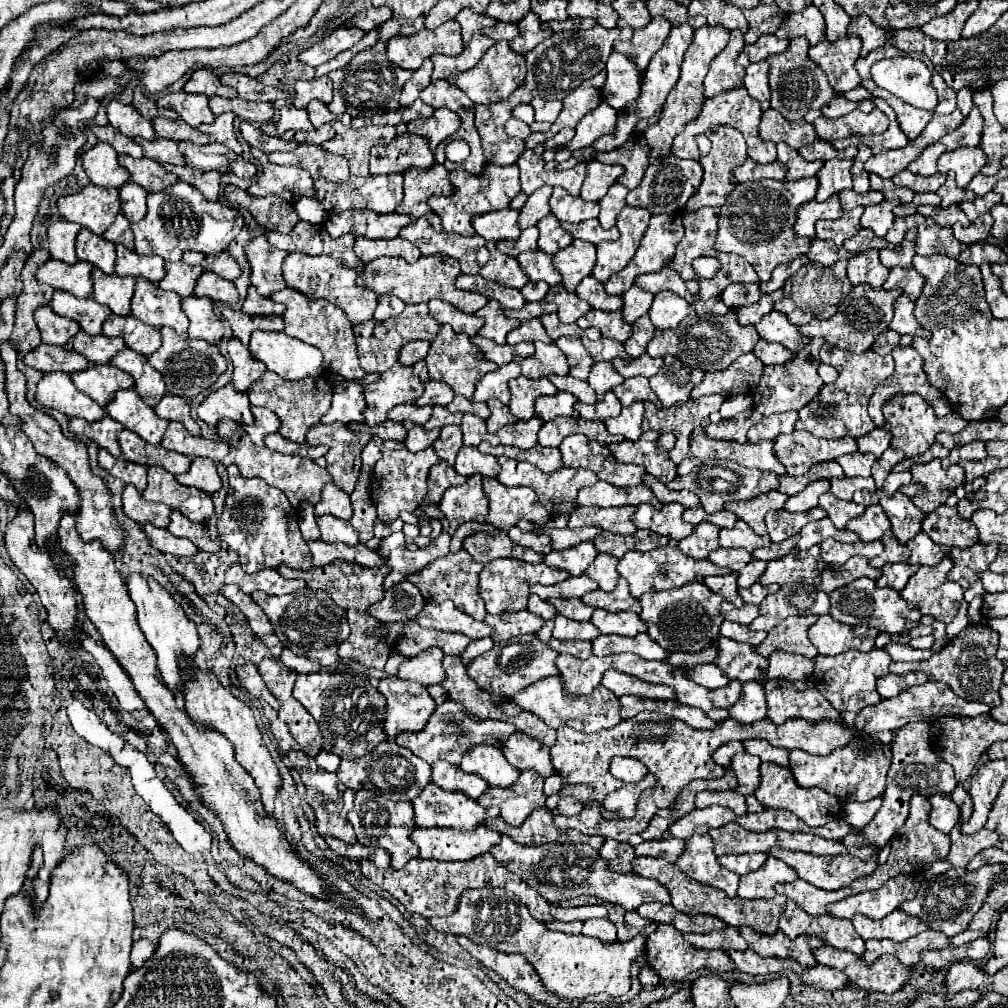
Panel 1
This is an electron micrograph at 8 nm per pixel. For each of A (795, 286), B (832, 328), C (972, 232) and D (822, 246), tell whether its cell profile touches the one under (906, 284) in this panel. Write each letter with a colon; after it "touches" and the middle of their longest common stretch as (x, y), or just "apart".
A: apart
B: touches (893, 288)
C: apart
D: apart

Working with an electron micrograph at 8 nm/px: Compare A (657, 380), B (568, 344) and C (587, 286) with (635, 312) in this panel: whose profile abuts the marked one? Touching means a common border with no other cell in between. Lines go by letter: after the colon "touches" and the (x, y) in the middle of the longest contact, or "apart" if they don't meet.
A: apart
B: apart
C: touches (622, 302)

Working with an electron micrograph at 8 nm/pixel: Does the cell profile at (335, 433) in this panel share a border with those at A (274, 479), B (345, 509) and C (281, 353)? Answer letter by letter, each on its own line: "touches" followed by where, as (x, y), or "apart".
A: touches (330, 474)
B: touches (340, 489)
C: apart

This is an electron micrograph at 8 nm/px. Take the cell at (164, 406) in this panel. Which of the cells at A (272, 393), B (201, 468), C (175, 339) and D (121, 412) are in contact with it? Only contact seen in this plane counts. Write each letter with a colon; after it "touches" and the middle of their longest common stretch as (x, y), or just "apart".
A: apart
B: apart
C: touches (178, 395)
D: touches (159, 416)

